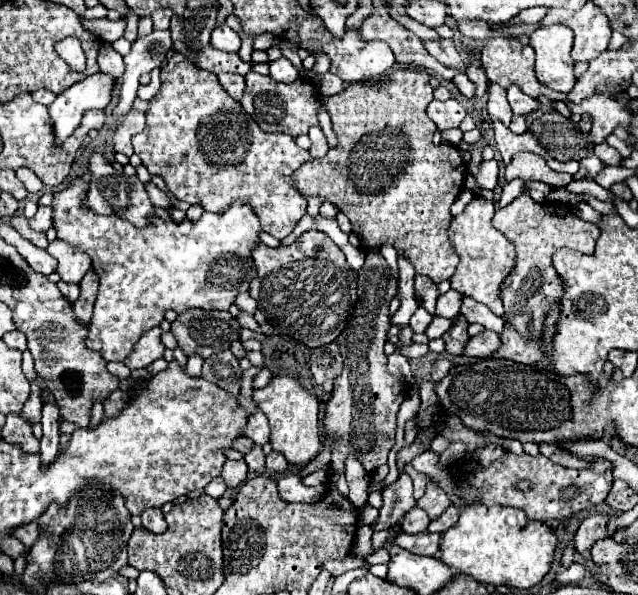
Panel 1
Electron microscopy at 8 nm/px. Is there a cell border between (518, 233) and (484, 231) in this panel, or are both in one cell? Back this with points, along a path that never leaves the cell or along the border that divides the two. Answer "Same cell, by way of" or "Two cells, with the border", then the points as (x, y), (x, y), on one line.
Two cells, with the border (496, 207), (492, 224), (496, 230), (505, 234), (506, 238), (509, 238), (514, 243), (517, 252), (515, 268), (506, 278), (502, 287)

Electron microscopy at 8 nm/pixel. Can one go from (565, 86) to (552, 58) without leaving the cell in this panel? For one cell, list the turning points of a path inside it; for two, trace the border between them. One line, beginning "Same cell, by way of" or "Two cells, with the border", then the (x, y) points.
Same cell, by way of (564, 72)

